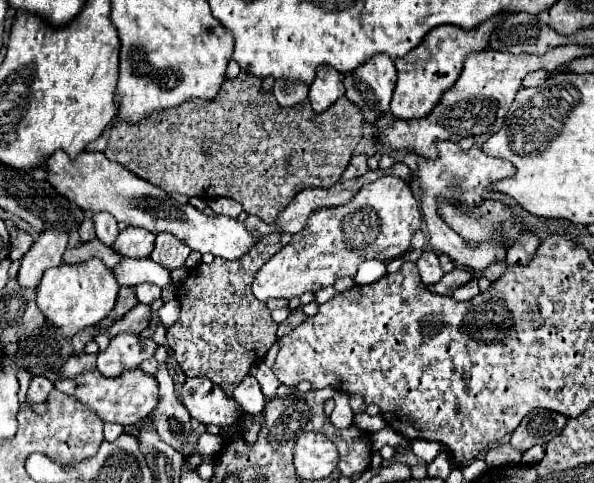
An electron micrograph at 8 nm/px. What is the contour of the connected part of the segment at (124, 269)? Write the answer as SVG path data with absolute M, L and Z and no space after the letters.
M123 257L117 267L111 269L119 285L141 285L141 283L155 283L159 289L167 289L171 283L171 271L155 263L151 257L131 259Z

